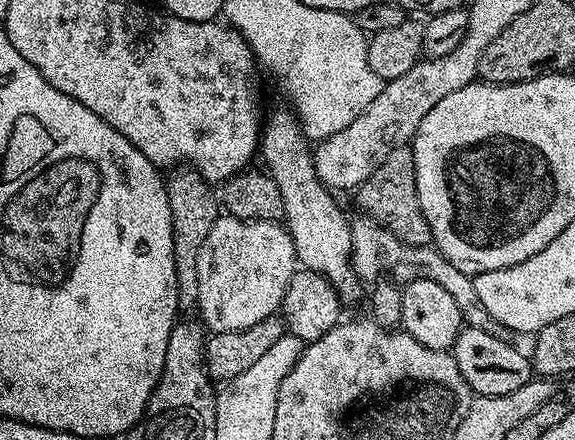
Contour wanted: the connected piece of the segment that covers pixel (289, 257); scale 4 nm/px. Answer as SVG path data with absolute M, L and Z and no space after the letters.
M222 214L215 225L211 225L211 233L207 233L207 241L203 241L199 249L199 297L196 310L201 311L200 322L213 333L238 331L278 314L287 293L287 285L291 285L291 277L298 269L295 245L280 222L264 223L258 219L237 219L234 215Z

